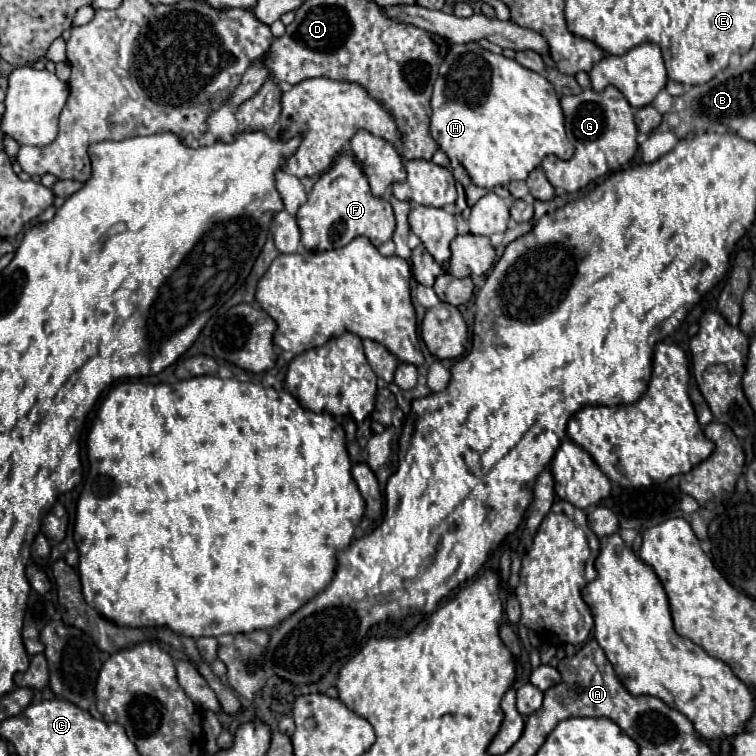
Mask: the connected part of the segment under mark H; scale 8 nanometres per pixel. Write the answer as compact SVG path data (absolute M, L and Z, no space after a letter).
M478 43L450 47L434 83L430 133L448 159L464 165L472 183L486 189L526 179L530 171L540 167L546 155L556 155L560 159L570 159L574 155L574 145L566 137L564 115L552 83L544 75L518 65L514 59L494 55Z

